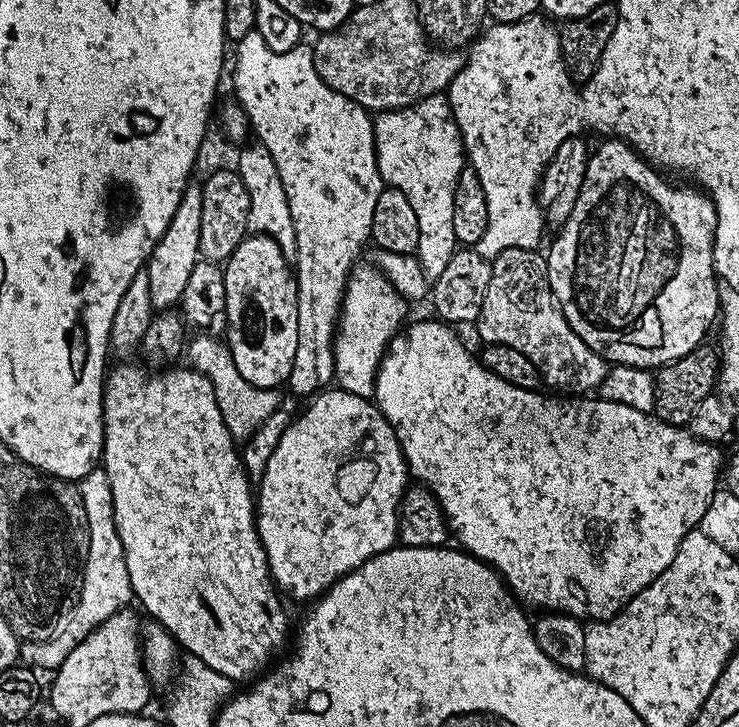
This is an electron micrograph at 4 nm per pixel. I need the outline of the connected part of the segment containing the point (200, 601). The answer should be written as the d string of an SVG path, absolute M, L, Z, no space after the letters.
M120 364L113 372L111 369L107 373L104 381L102 467L110 482L112 514L126 558L126 570L130 570L132 594L138 604L140 600L141 606L152 615L149 617L155 623L162 625L187 655L202 658L202 662L206 662L210 670L218 670L218 674L222 674L230 682L248 679L251 681L265 667L263 664L271 658L272 652L278 651L287 640L289 643L288 616L284 613L283 606L280 605L281 593L274 587L272 578L268 575L268 559L264 554L260 536L256 532L254 492L250 487L249 477L241 465L241 453L232 439L230 430L220 413L218 402L214 398L214 386L205 373L198 372L191 366L178 367L168 366L163 370L153 371L156 372L153 376L147 376L142 369L135 368L132 364Z

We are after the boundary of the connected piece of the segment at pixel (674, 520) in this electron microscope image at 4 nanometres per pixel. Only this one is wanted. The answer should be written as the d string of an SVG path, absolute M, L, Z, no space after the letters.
M431 319L420 320L412 325L409 323L393 336L376 375L374 403L388 419L398 438L411 479L434 493L448 519L449 533L457 540L455 543L471 556L485 560L500 573L521 605L537 604L540 610L564 612L577 618L589 616L587 619L592 622L611 620L616 613L624 610L629 600L650 586L650 582L654 582L654 578L658 578L658 574L662 574L670 562L674 562L674 554L678 554L682 538L686 538L688 532L699 529L703 515L718 491L716 479L722 476L721 449L715 444L694 438L683 427L668 424L665 420L656 419L655 415L639 412L630 406L622 406L622 402L599 398L565 398L560 394L543 396L540 390L531 392L510 386L510 382L498 378L498 374L480 363L474 352L452 333L455 331L447 323Z

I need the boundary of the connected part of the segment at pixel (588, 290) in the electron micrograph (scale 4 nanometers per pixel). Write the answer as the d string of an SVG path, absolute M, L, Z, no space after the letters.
M608 138L600 143L604 144L594 148L584 165L578 202L574 202L570 218L559 225L560 233L546 251L550 286L566 322L594 354L612 364L655 370L705 343L708 327L717 323L720 299L714 266L716 207L712 197L703 191L671 184L663 171L653 167L626 141Z

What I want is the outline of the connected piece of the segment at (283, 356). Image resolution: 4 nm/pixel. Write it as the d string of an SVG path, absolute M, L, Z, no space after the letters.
M249 234L230 254L223 265L226 302L223 319L228 320L226 343L238 366L238 374L246 378L255 388L279 389L294 366L294 350L298 350L298 298L296 297L296 277L286 257L285 249L267 235Z

